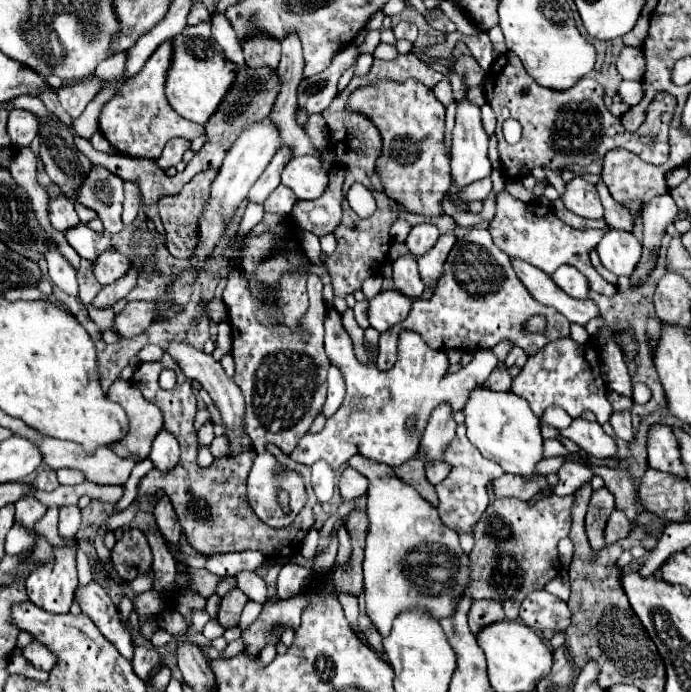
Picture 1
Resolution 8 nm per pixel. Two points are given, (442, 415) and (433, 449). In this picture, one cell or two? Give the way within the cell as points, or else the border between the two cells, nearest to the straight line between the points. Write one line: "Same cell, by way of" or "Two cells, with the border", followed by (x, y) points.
Same cell, by way of (439, 432)

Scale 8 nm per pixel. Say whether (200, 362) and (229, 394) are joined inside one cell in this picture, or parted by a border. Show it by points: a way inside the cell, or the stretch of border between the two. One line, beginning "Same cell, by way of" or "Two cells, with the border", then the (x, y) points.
Same cell, by way of (214, 381)

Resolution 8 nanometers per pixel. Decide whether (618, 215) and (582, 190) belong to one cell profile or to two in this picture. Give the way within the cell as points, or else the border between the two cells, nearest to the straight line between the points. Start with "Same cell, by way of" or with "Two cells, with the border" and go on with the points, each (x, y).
Two cells, with the border (596, 185), (599, 198), (601, 199), (602, 205), (604, 206), (604, 218)

